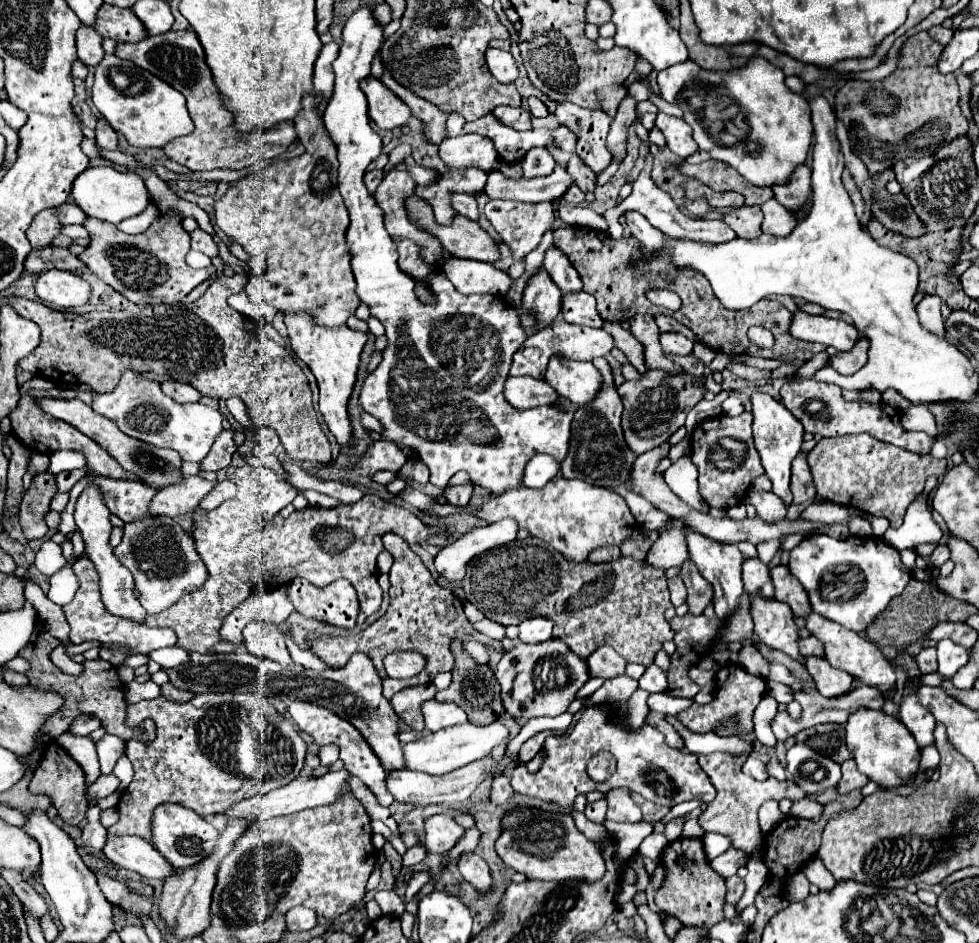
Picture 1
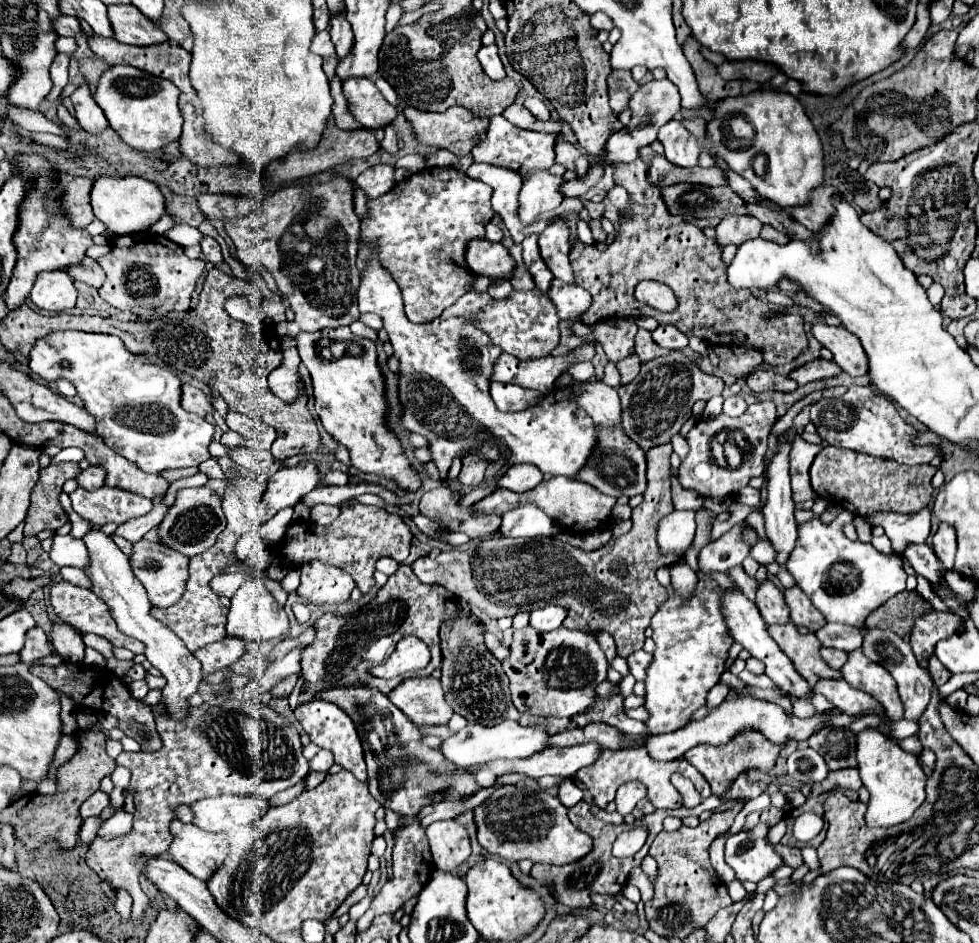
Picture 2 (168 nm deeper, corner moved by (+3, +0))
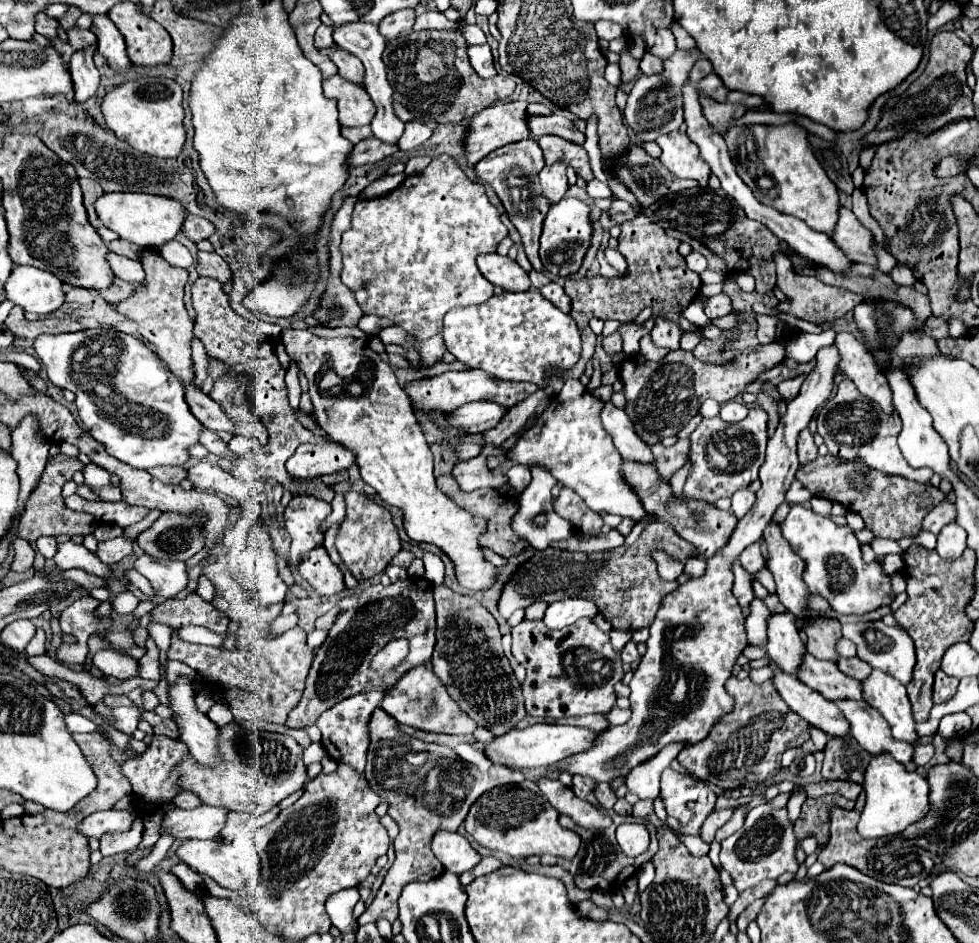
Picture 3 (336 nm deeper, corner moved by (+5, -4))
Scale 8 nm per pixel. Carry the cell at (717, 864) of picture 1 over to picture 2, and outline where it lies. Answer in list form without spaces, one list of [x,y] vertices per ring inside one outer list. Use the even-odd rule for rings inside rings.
[[[757,825],[751,831],[739,831],[725,843],[725,861],[733,867],[739,881],[761,881],[783,861],[773,845],[765,841],[767,825]]]

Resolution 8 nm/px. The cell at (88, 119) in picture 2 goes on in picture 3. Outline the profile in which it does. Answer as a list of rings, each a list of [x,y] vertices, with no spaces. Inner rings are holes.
[[[89,45],[71,55],[69,71],[75,85],[75,101],[89,99],[99,87],[99,71],[93,65],[93,53],[95,45]]]

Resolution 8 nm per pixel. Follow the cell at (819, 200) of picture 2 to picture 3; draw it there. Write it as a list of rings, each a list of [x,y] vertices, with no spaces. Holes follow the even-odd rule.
[[[841,207],[839,223],[835,227],[835,235],[831,237],[847,255],[857,263],[877,265],[877,255],[873,249],[875,237],[873,233],[861,225],[861,221],[853,215],[851,209]]]

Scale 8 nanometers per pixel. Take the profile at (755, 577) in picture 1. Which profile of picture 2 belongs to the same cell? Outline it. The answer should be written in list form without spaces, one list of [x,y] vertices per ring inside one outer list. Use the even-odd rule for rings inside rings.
[[[765,579],[763,583],[759,583],[755,605],[759,607],[765,623],[787,623],[789,621],[789,609],[785,607],[785,599],[771,579]]]

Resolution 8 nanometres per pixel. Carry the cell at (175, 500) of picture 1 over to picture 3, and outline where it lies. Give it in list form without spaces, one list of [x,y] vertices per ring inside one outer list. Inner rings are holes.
[[[117,537],[117,539],[109,539],[99,543],[95,555],[105,563],[105,565],[113,565],[119,563],[123,557],[127,557],[131,553],[133,541],[125,539],[125,537]]]

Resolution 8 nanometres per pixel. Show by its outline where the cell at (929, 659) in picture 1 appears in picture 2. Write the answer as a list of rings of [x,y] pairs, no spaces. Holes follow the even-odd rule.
[[[935,655],[929,659],[929,667],[927,669],[929,669],[929,675],[931,675],[931,679],[933,679],[933,683],[937,687],[941,687],[951,677],[951,673],[945,671],[945,667],[939,663],[939,659]]]

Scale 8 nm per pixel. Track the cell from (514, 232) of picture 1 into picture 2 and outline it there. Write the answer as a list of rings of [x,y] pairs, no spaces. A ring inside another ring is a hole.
[[[541,171],[533,175],[529,181],[525,181],[519,191],[517,217],[525,225],[531,225],[535,219],[539,219],[539,215],[557,209],[563,201],[563,195],[559,193],[561,183],[563,177],[549,175],[547,171]]]

